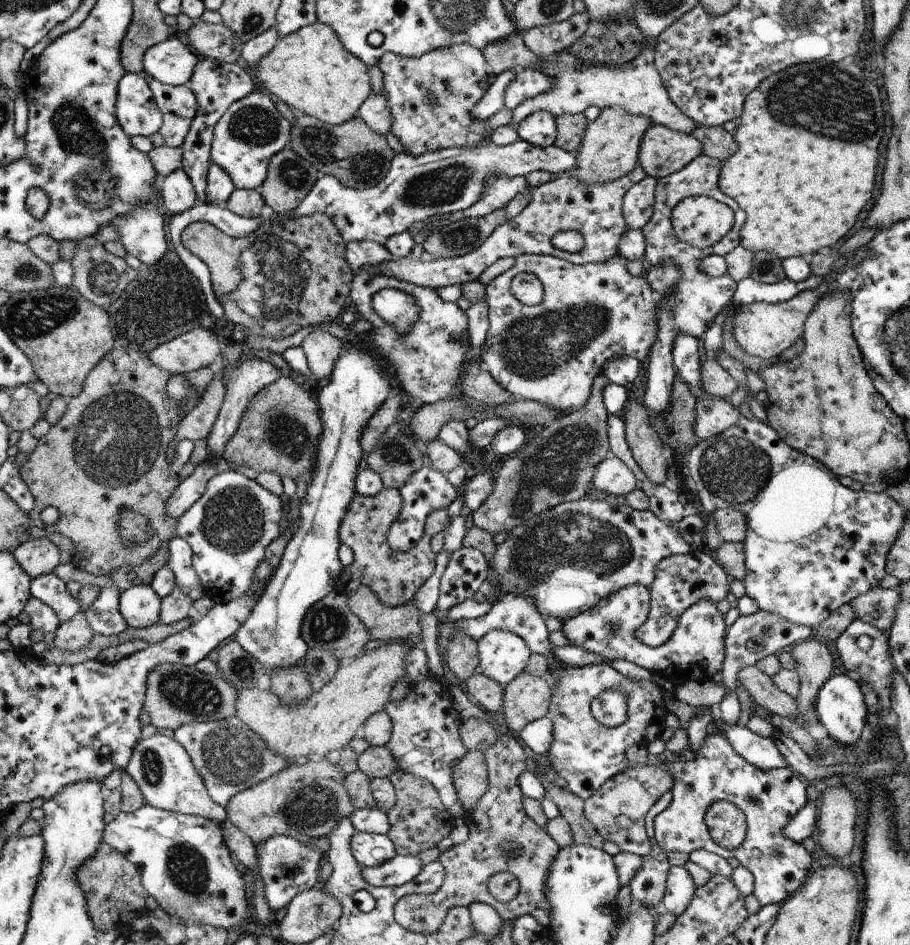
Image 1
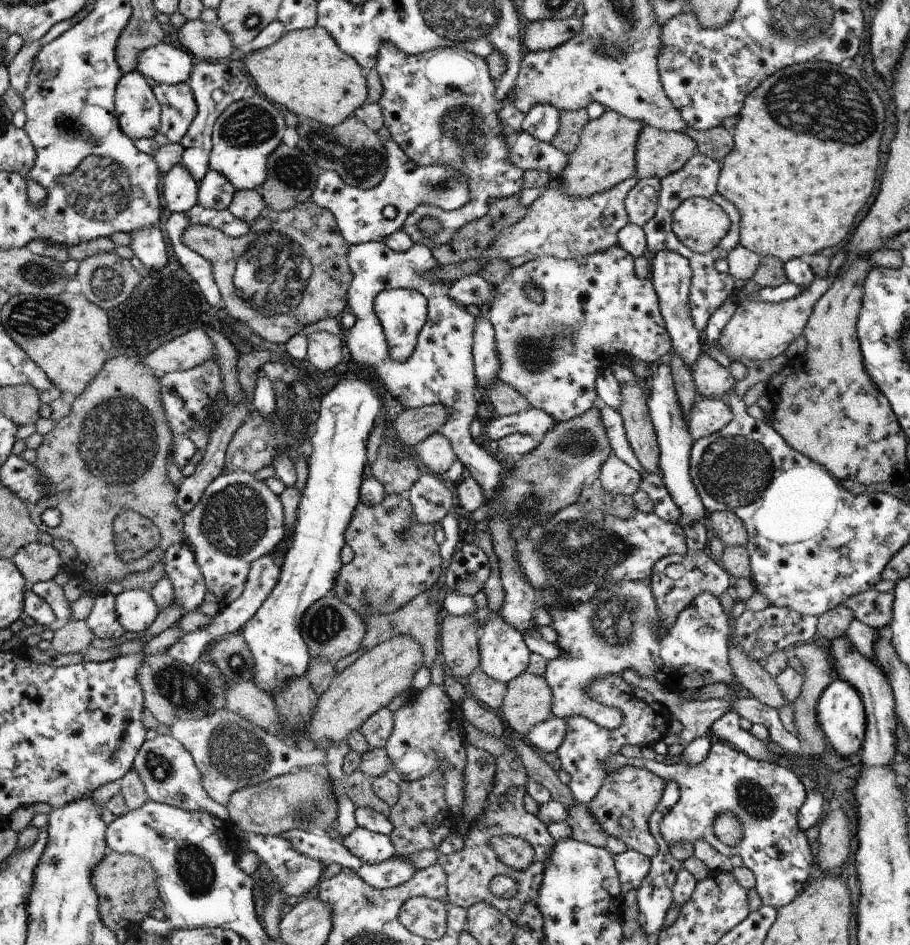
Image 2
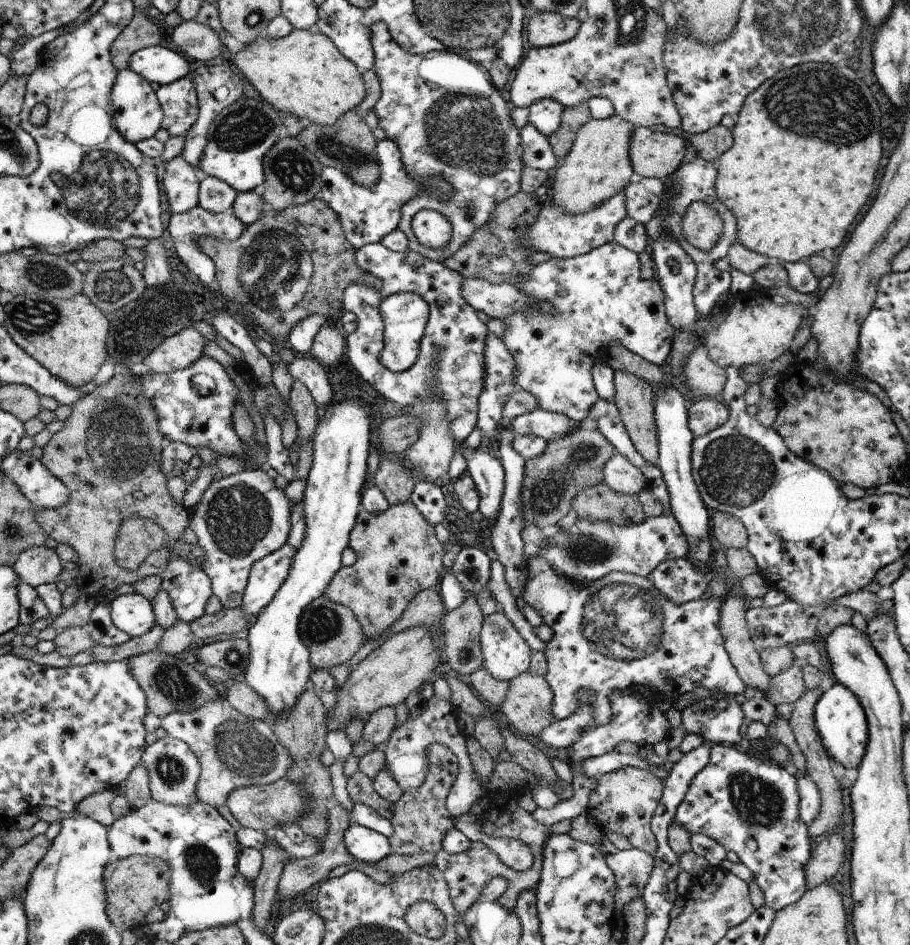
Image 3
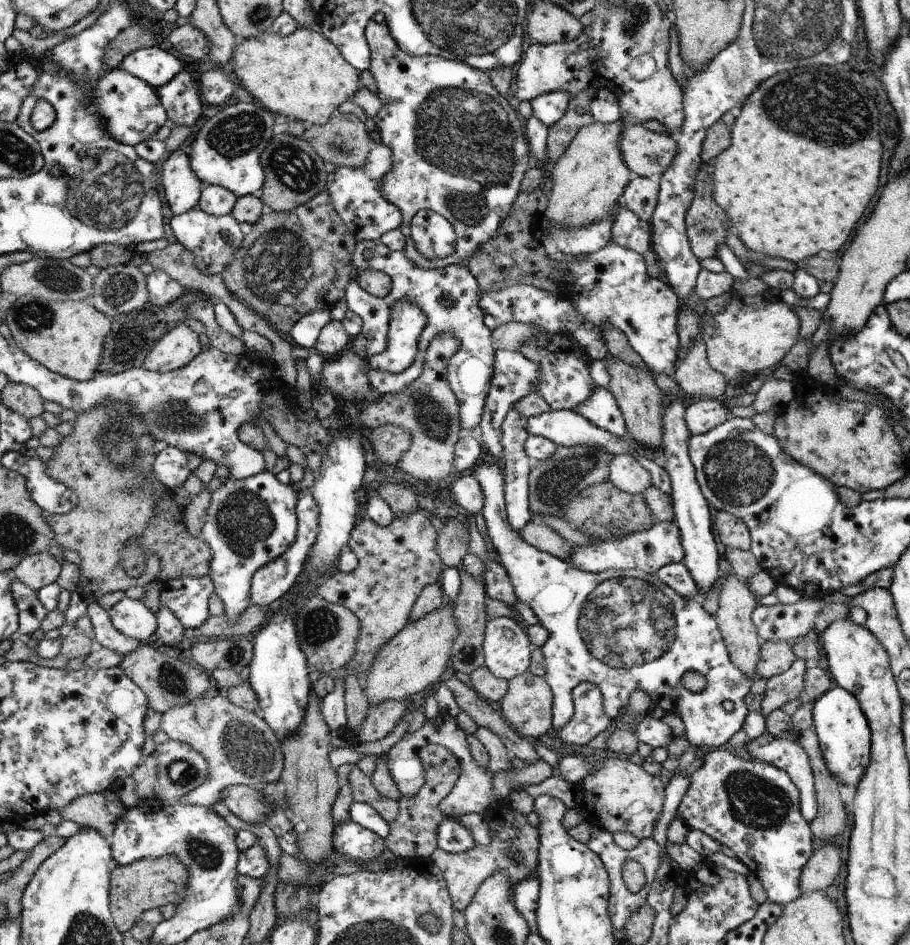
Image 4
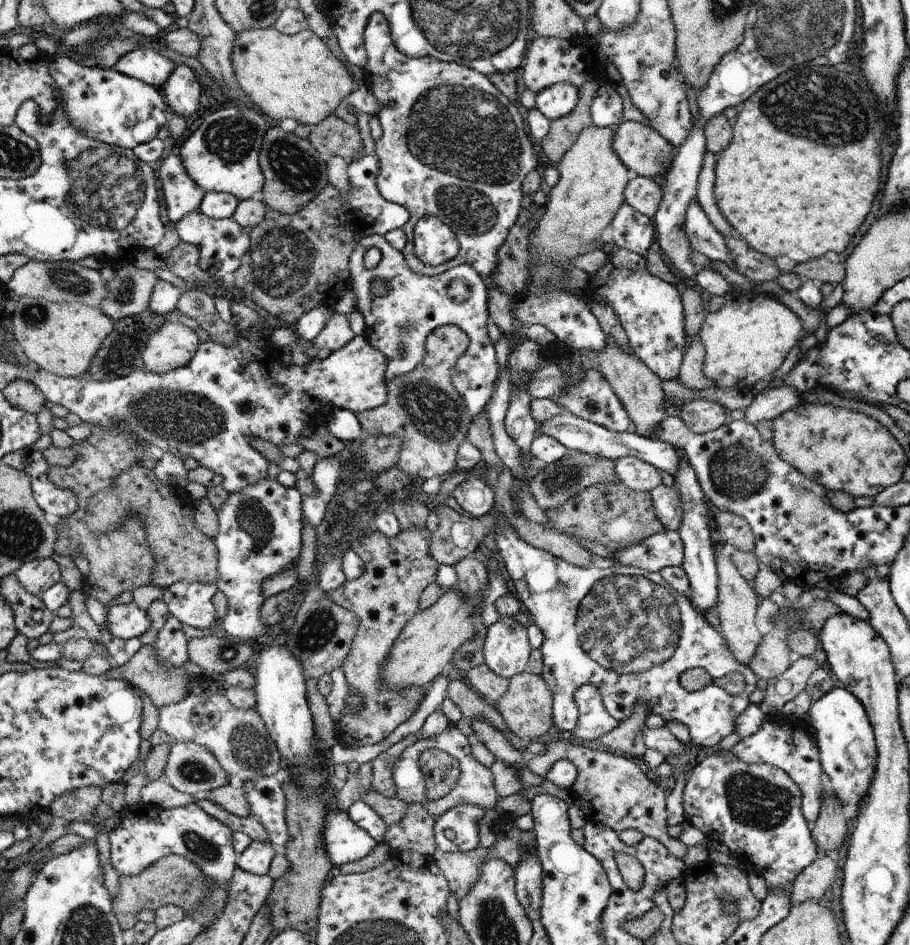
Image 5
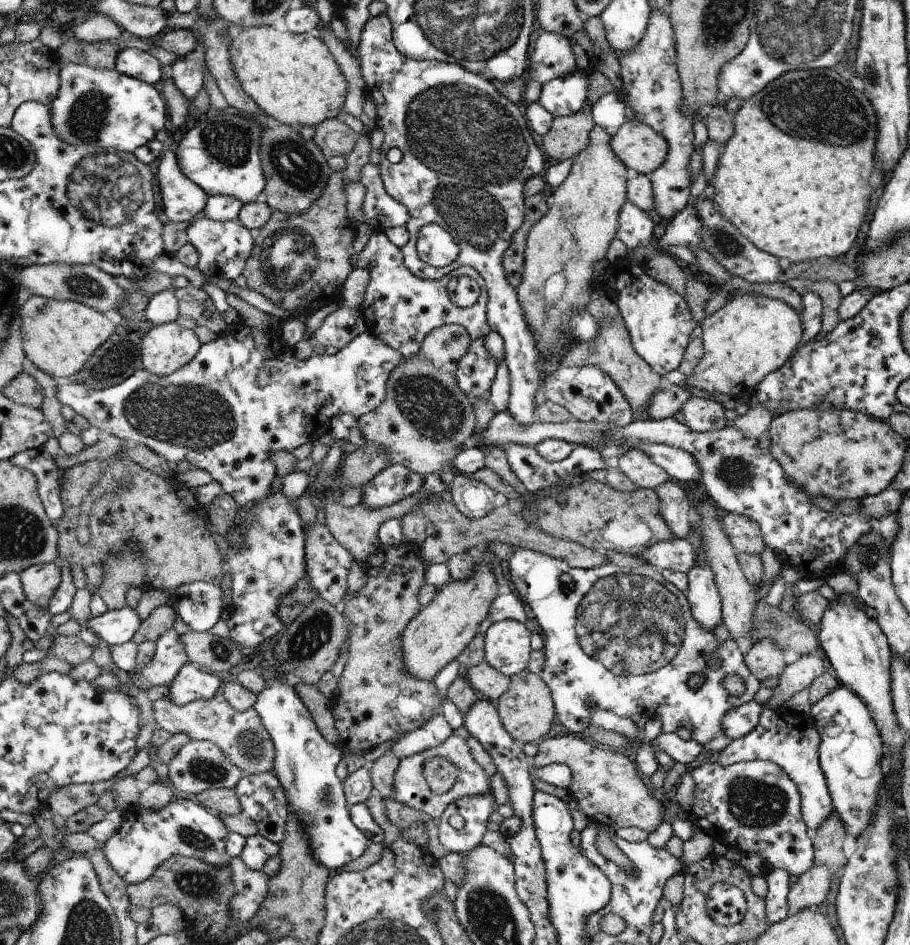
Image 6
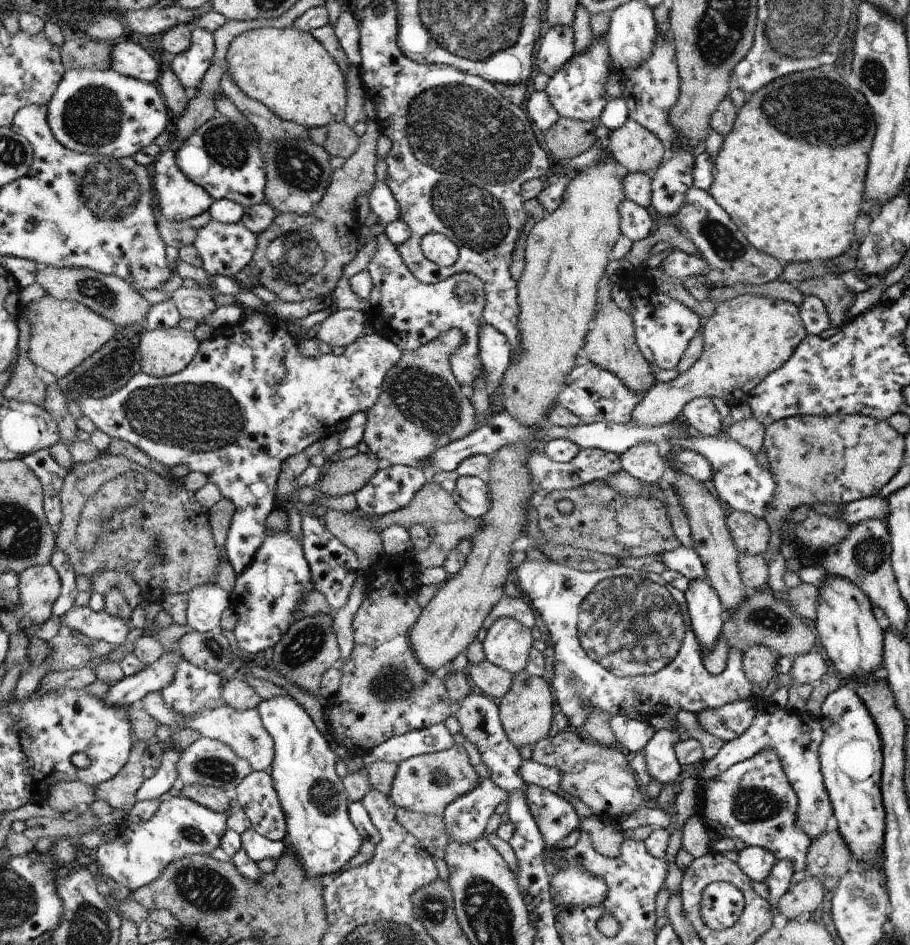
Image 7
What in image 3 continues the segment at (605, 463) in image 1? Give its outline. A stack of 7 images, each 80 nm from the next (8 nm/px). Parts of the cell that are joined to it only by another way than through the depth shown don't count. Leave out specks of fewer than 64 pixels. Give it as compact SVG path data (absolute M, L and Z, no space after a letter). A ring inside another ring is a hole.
M616 452L606 462L604 478L616 492L625 495L637 495L642 489L646 488L646 478L643 472L632 464L628 457Z

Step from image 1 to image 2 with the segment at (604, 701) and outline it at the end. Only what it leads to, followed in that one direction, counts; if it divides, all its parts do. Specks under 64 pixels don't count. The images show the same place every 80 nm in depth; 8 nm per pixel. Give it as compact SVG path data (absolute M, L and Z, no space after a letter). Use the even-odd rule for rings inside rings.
M644 581L616 582L616 584L606 584L600 588L592 600L584 604L568 604L566 606L548 606L548 602L556 600L556 591L552 588L542 590L541 597L537 601L537 606L547 609L552 616L552 628L558 633L556 646L564 650L562 656L547 662L547 668L543 678L552 690L551 713L555 717L568 718L573 714L586 716L595 724L608 730L615 730L620 727L623 721L622 713L615 707L604 706L596 700L588 698L584 692L586 686L590 686L592 680L598 676L610 676L610 674L622 675L624 670L634 670L638 676L650 676L656 678L664 688L679 694L688 688L701 689L708 684L722 682L728 686L734 682L734 672L729 662L729 641L731 632L731 622L728 614L724 612L720 600L714 594L706 592L696 596L694 601L686 606L680 614L672 628L666 632L658 632L660 626L660 612L656 610L651 595L651 587Z

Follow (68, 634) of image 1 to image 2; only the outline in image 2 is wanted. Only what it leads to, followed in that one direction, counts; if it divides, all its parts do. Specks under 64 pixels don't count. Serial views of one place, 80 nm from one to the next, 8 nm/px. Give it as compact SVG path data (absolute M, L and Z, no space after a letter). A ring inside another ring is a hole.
M70 620L56 631L51 641L51 649L61 654L77 654L86 651L95 635L84 620Z

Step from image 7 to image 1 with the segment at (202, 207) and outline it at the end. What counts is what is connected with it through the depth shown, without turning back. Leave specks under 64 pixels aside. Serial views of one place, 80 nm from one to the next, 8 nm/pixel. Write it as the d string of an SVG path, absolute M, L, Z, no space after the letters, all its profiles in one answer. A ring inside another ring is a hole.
M178 169L162 178L161 195L166 210L174 215L195 207L198 200L191 178L184 169Z

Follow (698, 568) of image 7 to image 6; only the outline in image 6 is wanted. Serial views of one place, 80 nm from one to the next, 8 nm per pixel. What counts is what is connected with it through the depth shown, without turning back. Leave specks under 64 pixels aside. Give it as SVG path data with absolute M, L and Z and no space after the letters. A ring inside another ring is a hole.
M674 537L647 548L638 557L659 572L669 569L687 574L695 565L695 546L690 540Z

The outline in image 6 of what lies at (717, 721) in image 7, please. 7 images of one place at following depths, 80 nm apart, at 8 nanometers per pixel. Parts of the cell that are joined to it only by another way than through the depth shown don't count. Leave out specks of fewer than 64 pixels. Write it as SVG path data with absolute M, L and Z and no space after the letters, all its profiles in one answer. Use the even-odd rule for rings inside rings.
M754 699L740 706L730 707L721 720L721 730L728 738L739 739L752 732L758 724L763 705Z

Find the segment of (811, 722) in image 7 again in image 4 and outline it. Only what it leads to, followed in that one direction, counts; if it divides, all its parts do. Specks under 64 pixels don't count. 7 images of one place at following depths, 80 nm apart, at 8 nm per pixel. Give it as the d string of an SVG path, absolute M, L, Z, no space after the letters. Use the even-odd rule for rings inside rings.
M764 731L759 737L747 743L748 754L752 760L760 761L763 763L770 763L775 767L784 769L792 782L798 787L799 805L802 816L811 823L817 815L817 796L815 791L815 778L813 768L810 762L808 753L800 746L796 739L796 734L791 738L778 738L772 737L768 731Z

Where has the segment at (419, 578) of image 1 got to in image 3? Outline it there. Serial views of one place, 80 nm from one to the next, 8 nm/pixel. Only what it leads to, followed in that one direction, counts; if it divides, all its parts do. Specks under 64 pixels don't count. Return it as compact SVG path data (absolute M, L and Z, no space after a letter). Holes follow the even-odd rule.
M411 501L389 506L387 511L376 515L361 510L350 534L350 547L356 553L356 562L352 566L341 568L328 583L323 594L331 601L352 609L359 623L363 625L363 633L368 643L378 641L401 617L404 609L421 590L437 588L448 567L447 560L444 560L447 555L436 537L434 525L422 516Z

